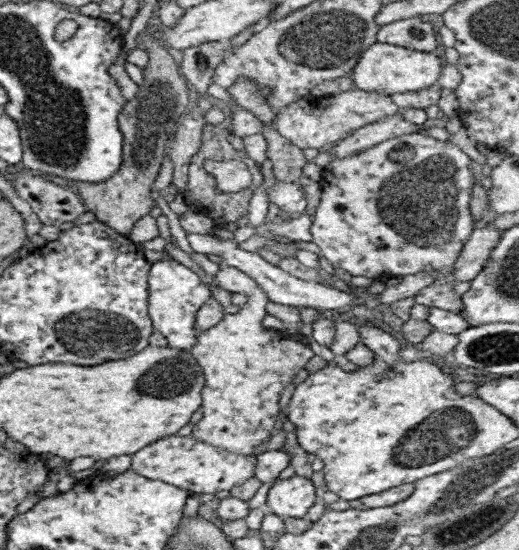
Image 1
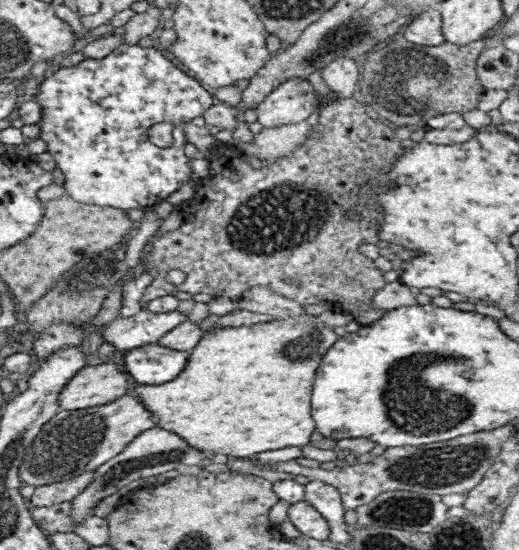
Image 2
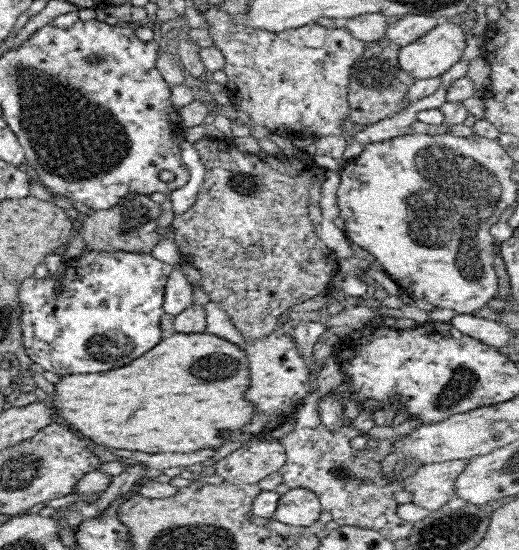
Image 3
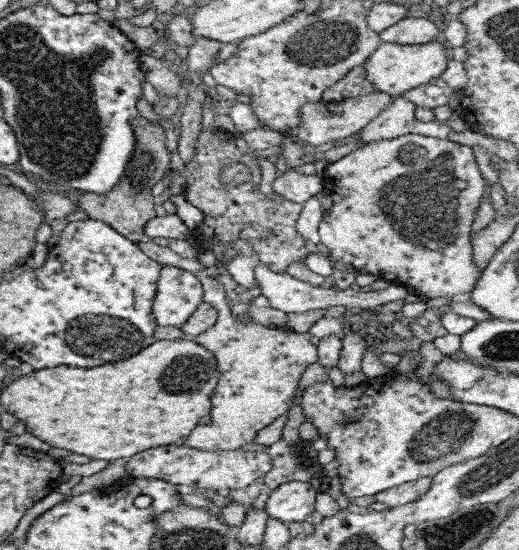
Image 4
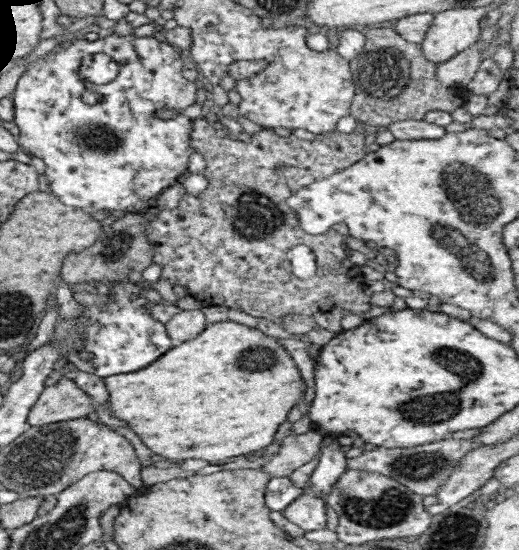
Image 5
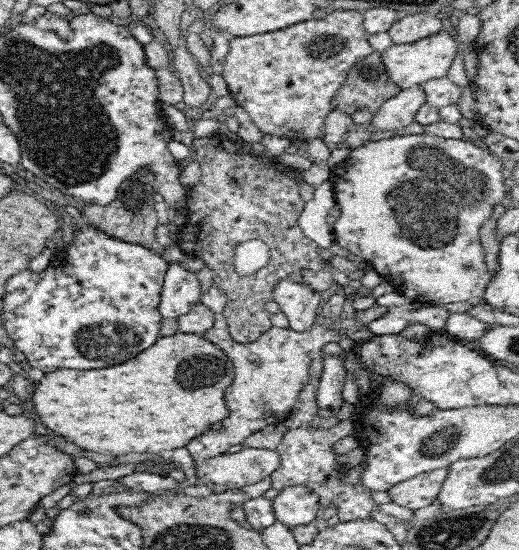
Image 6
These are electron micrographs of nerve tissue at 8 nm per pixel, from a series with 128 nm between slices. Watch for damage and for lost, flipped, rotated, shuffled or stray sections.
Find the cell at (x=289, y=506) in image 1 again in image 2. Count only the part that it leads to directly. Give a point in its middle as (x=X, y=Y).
(x=302, y=516)

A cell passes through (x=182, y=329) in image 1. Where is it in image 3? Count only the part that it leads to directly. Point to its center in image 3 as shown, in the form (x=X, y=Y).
(x=179, y=294)

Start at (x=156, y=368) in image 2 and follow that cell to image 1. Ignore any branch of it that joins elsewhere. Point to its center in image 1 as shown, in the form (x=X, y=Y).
(x=85, y=301)

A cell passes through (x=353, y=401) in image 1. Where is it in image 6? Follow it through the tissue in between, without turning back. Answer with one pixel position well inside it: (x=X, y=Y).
(x=397, y=445)

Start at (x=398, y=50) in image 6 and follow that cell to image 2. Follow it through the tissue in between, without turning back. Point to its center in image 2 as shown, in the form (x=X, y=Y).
(x=469, y=16)

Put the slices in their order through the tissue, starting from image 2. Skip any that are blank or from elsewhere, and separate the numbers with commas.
2, 5, 3, 6, 4, 1

